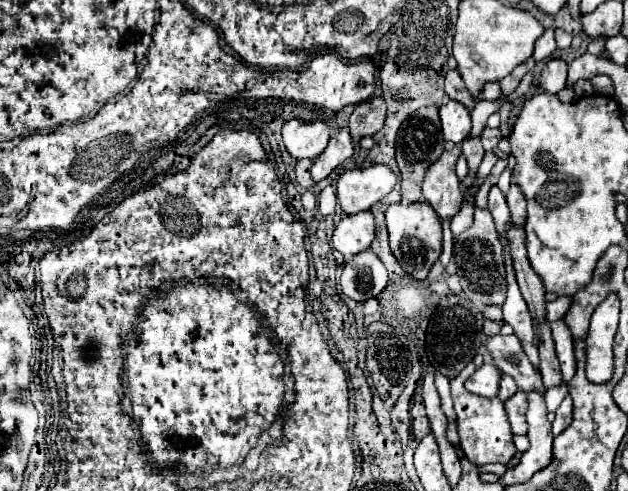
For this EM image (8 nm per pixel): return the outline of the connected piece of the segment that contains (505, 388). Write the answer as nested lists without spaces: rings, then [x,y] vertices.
[[[502,374],[502,382],[500,382],[500,392],[498,392],[498,398],[504,402],[508,400],[510,396],[514,396],[514,392],[518,390],[516,382],[512,382],[512,378],[508,378],[506,374]]]

